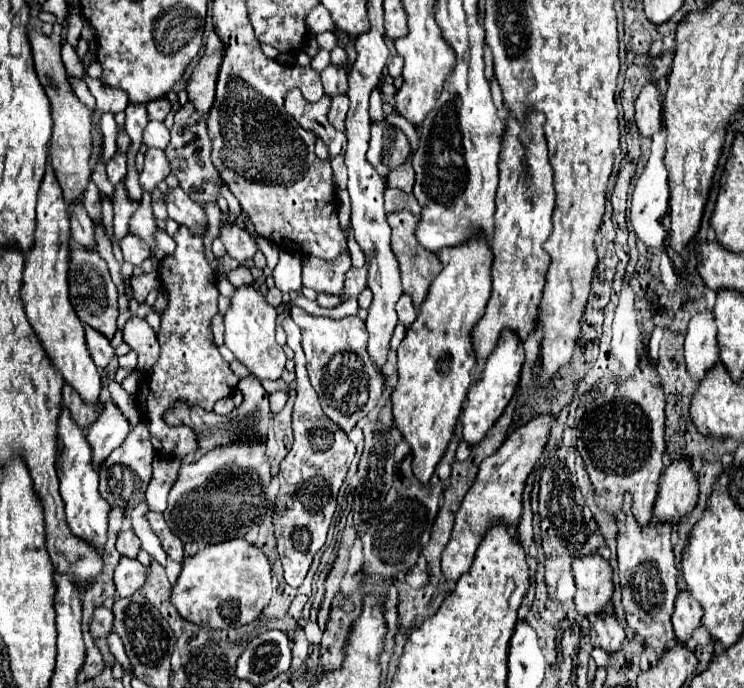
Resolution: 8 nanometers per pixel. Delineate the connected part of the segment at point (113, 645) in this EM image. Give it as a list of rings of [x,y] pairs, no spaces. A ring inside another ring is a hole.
[[[112,631],[112,635],[108,637],[108,647],[110,647],[112,655],[116,657],[116,661],[120,661],[124,669],[130,669],[130,661],[128,661],[128,657],[126,657],[126,653],[124,653],[124,645],[122,645],[120,637],[116,635],[116,631]]]

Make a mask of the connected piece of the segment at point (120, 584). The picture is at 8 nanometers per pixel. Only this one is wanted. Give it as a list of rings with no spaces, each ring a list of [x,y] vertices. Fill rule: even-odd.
[[[122,557],[114,571],[114,583],[120,597],[132,597],[146,583],[146,567],[138,559]]]

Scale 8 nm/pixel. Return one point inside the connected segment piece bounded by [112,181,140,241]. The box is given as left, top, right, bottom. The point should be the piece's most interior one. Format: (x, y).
(123, 208)

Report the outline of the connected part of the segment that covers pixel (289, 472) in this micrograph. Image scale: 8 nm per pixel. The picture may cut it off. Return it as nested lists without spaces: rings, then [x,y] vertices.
[[[286,317],[282,327],[288,335],[288,347],[294,351],[298,397],[292,415],[294,445],[292,451],[280,463],[280,473],[278,473],[280,493],[274,509],[274,531],[278,539],[278,555],[284,567],[284,579],[290,587],[300,587],[310,569],[314,555],[326,543],[326,533],[332,515],[336,511],[336,495],[354,459],[356,447],[336,423],[330,423],[330,419],[326,419],[320,407],[320,399],[308,381],[298,325],[292,321],[292,317]]]

